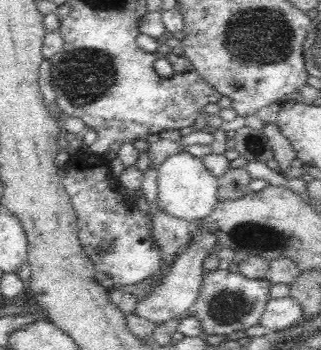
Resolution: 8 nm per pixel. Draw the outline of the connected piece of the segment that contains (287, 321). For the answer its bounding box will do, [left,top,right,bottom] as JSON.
[258,294,303,332]

